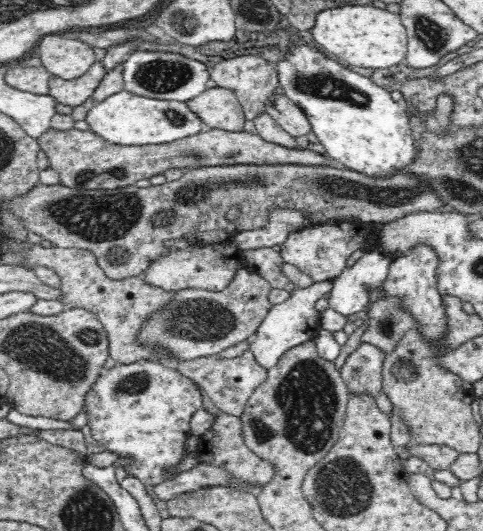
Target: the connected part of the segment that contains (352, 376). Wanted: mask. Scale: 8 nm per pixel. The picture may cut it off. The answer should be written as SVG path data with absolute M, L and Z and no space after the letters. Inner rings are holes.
M362 343L346 359L340 374L351 396L372 397L382 390L382 364L385 354L372 344Z

